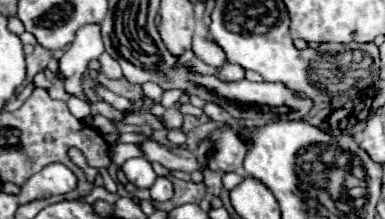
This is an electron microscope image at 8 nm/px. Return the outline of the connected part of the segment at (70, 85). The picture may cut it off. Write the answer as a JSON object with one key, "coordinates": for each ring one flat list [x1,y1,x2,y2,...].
{"coordinates":[[88,24,76,32,74,42,58,60,58,74,56,74,56,78,60,80,60,84,70,96,90,102,82,92,82,74,86,72,88,62,100,56,102,52,104,52,104,46,102,46,98,24]]}

